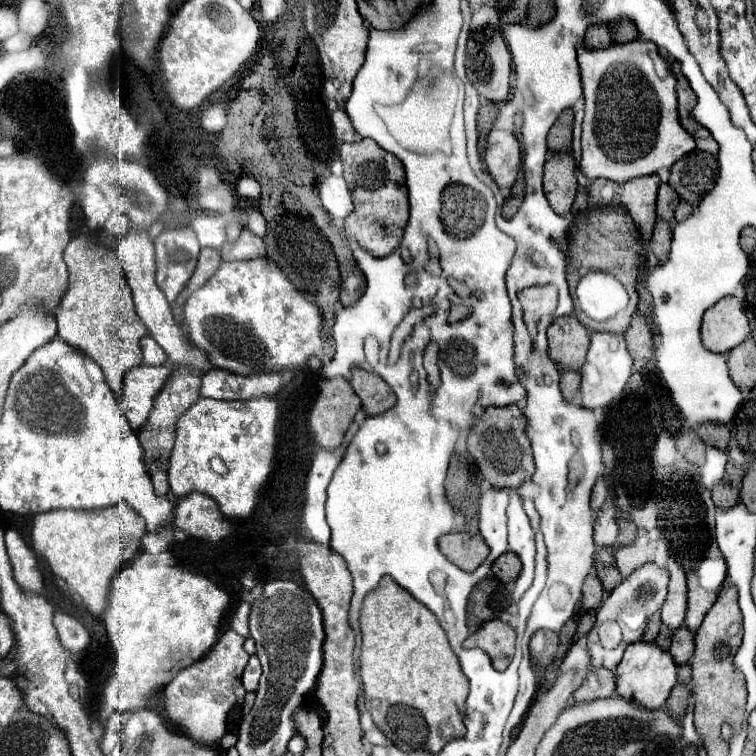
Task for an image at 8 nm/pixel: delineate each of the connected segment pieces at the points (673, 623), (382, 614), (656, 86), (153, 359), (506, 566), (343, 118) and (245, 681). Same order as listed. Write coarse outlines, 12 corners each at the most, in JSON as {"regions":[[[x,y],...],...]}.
{"regions":[[[674,560],[662,624],[676,632],[686,614],[686,576]],[[384,576],[362,602],[366,710],[394,746],[466,732],[436,616]],[[652,42],[578,50],[580,172],[628,182],[694,150]],[[150,336],[140,340],[144,364],[164,364],[166,354]],[[512,552],[492,564],[492,572],[500,582],[514,582],[520,564]],[[344,110],[332,114],[334,136],[340,142],[354,142],[356,132]],[[252,654],[242,674],[246,692],[258,690],[260,662]]]}

